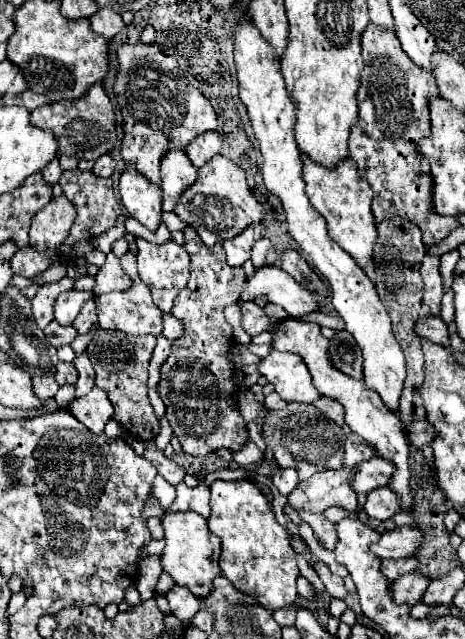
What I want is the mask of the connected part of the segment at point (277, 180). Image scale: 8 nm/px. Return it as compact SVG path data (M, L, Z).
M245 18L233 34L235 42L235 62L237 62L237 78L239 78L239 98L247 106L249 120L253 124L255 138L259 140L259 148L263 154L263 182L265 188L281 200L287 218L287 232L299 244L299 250L307 254L317 272L327 278L331 286L331 304L345 320L347 332L353 334L361 352L363 352L363 380L365 386L375 390L383 404L399 412L399 398L405 382L405 360L401 346L397 344L391 332L391 320L383 302L375 290L375 284L369 276L355 264L355 260L327 234L327 224L323 216L311 208L309 196L305 194L303 180L303 160L301 152L293 138L295 110L287 96L283 76L279 72L279 58L273 48L261 38L257 28Z

